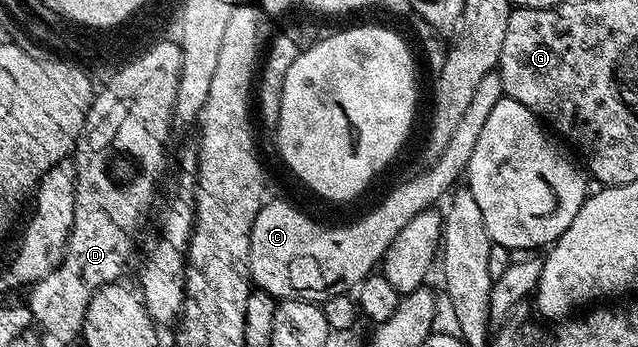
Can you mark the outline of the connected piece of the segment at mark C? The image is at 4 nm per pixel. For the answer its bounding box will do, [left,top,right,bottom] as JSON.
[248,70,504,304]

